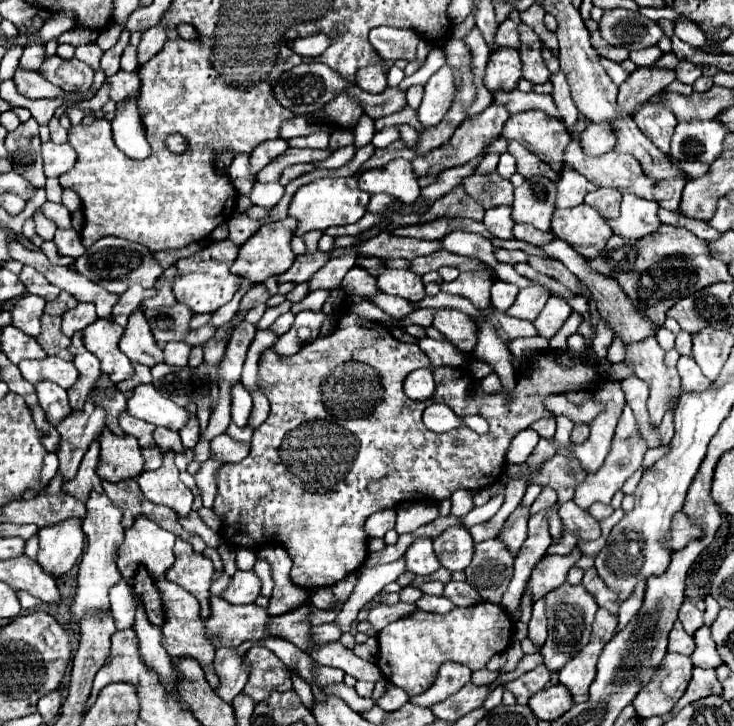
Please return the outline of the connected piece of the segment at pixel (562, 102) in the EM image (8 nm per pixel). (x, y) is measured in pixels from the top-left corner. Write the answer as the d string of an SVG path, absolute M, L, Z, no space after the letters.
M558 71L556 75L550 77L552 85L554 85L554 91L552 91L552 97L554 97L554 103L564 119L566 125L570 125L570 129L574 127L576 119L578 119L578 109L572 101L572 93L570 93L570 85L568 85L568 79L566 79L566 73L564 71Z

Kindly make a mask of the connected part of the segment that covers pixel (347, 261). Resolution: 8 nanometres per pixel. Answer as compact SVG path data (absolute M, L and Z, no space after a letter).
M348 251L346 255L338 257L338 259L330 259L328 265L324 265L322 269L318 269L310 281L308 281L308 289L336 289L340 287L340 281L344 279L346 271L352 269L356 263L356 253Z

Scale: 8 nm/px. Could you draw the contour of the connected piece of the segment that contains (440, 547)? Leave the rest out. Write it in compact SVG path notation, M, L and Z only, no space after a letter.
M450 527L434 539L434 553L448 571L464 571L473 557L474 542L465 528Z

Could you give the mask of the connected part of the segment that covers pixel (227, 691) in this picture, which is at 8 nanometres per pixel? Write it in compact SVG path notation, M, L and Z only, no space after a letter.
M224 647L216 651L214 667L220 675L220 685L216 687L216 693L226 703L232 703L232 699L244 689L248 681L250 665L246 663L246 657L238 653L236 647Z

